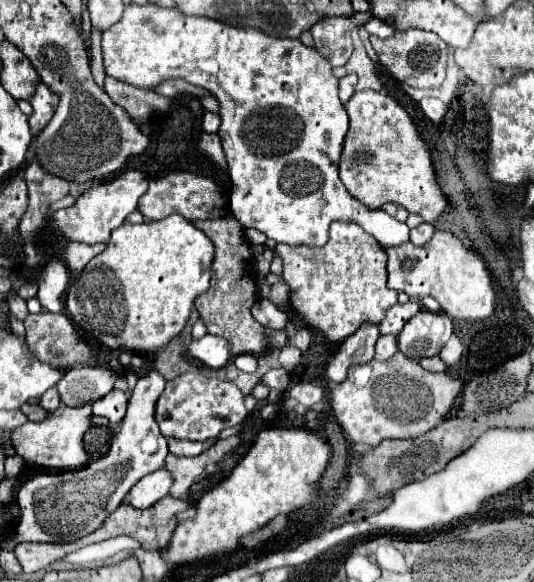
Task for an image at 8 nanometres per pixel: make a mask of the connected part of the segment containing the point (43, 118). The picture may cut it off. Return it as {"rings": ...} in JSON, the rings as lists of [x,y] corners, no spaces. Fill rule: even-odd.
{"rings":[[[40,83],[36,87],[34,97],[30,99],[30,105],[34,107],[34,113],[32,113],[32,117],[28,121],[30,121],[32,133],[36,135],[36,133],[40,133],[48,125],[50,117],[54,115],[56,105],[58,105],[58,97],[44,83]]]}

